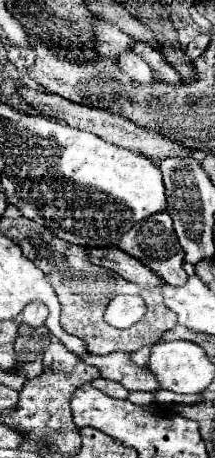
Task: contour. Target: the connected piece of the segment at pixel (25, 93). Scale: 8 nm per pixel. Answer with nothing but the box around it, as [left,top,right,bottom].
[19,88,199,160]

